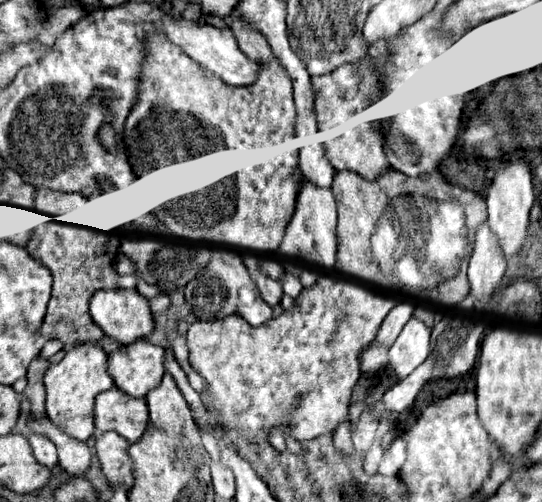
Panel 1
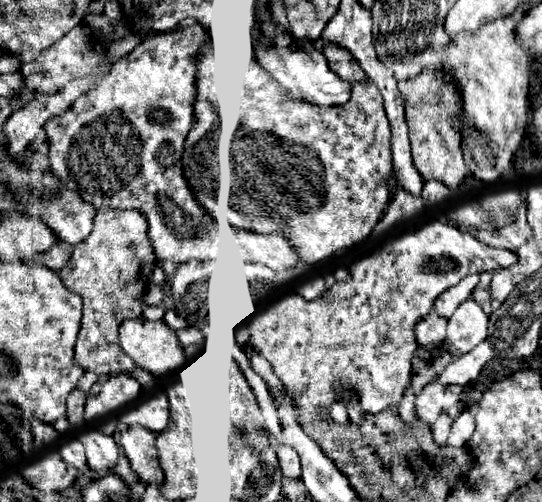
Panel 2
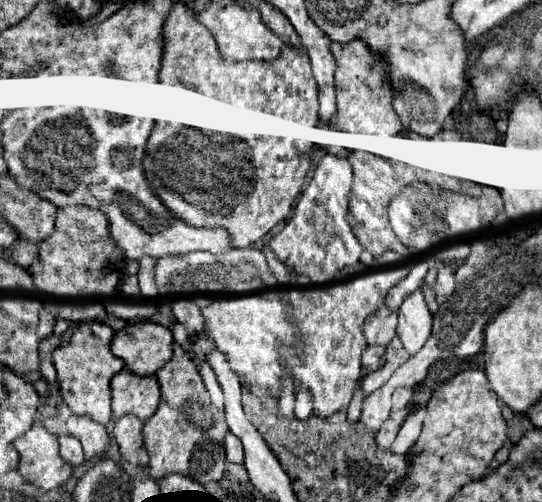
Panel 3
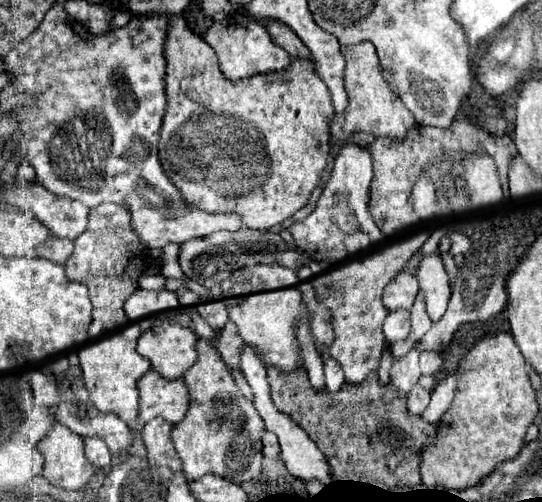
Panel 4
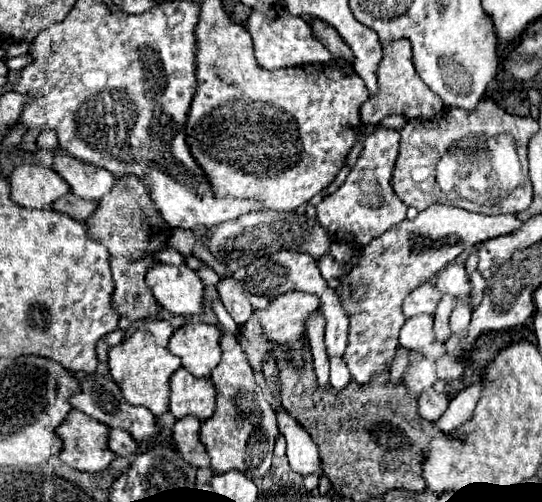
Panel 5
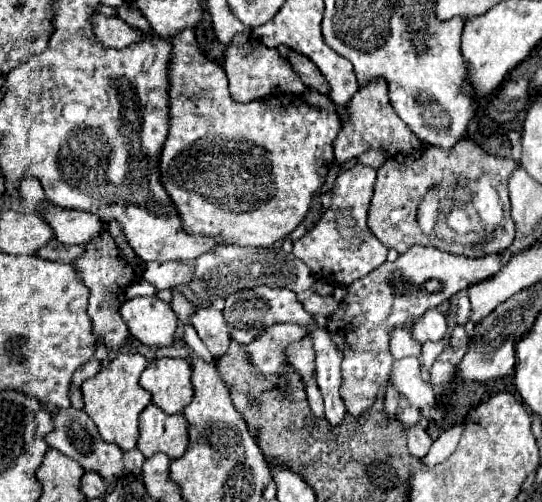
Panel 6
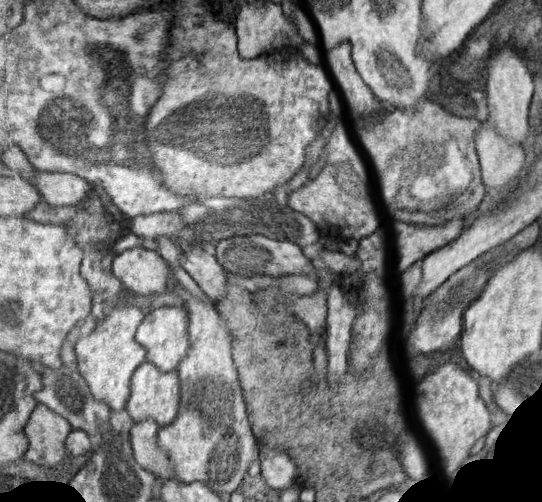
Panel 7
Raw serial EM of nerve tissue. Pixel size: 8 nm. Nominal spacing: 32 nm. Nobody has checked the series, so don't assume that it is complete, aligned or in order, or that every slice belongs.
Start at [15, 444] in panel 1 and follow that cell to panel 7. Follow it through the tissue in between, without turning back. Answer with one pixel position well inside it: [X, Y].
[46, 430]

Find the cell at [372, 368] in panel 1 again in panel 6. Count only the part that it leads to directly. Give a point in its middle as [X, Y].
[402, 345]

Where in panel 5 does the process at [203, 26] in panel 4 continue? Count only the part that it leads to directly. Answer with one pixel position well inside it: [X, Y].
[239, 13]

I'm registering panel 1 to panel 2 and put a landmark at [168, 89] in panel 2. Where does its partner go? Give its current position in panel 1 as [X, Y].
[111, 66]

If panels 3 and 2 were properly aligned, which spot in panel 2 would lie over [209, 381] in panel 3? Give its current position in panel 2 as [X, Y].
[260, 394]

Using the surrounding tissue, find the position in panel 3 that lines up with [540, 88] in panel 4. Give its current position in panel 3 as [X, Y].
[531, 99]

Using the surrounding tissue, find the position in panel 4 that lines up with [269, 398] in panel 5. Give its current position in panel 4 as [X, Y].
[253, 398]

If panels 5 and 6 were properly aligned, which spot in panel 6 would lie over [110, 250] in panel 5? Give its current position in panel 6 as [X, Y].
[89, 288]

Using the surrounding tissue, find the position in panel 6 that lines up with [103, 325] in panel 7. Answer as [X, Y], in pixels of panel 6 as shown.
[108, 366]

